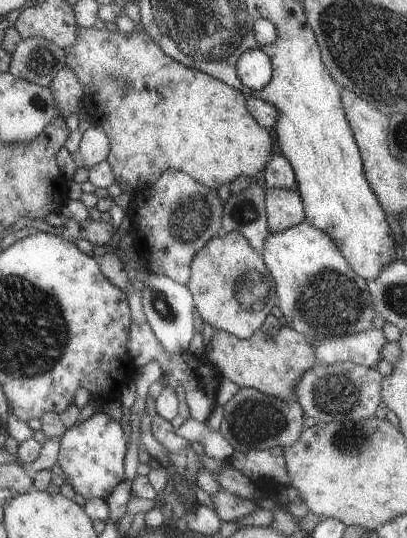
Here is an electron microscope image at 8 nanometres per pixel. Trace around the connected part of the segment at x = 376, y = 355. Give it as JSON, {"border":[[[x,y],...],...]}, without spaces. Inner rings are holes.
{"border":[[[373,327],[341,337],[329,337],[325,341],[315,339],[311,345],[314,347],[315,357],[321,364],[351,362],[377,368],[387,341],[383,330]]]}

